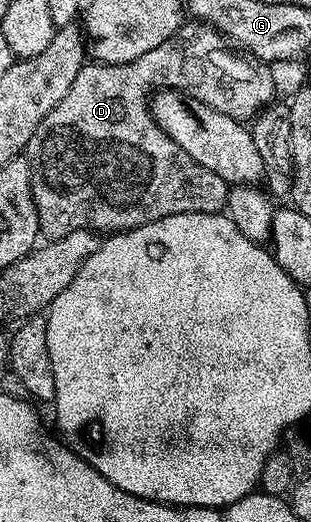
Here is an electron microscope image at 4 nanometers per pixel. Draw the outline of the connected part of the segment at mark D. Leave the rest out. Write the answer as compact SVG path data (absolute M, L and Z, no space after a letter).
M203 23L181 25L180 30L174 36L166 39L166 43L158 43L158 47L154 47L154 51L146 51L146 55L138 55L138 59L134 59L130 63L118 63L117 65L85 63L78 71L74 83L70 83L70 91L66 91L66 99L62 99L62 103L58 103L58 107L54 107L54 111L50 111L50 115L46 115L46 119L42 119L42 123L38 123L34 135L30 135L26 146L26 156L32 176L32 199L38 211L41 238L57 241L62 239L62 235L70 235L70 231L82 231L83 229L91 229L101 235L111 235L157 221L166 215L225 212L230 188L228 182L222 180L218 175L214 175L214 171L194 163L194 159L190 159L190 155L186 155L186 151L182 151L182 147L178 147L178 143L174 143L174 139L170 139L170 135L166 135L166 131L162 131L162 127L158 127L158 123L152 118L150 94L162 89L175 89L176 92L184 94L187 98L198 99L198 103L206 103L206 107L214 107L214 111L222 111L222 115L230 115L235 121L243 122L255 118L257 112L265 105L273 104L274 98L277 96L274 82L265 62L258 61L256 58L230 47L229 42L224 40L218 30L211 29Z

